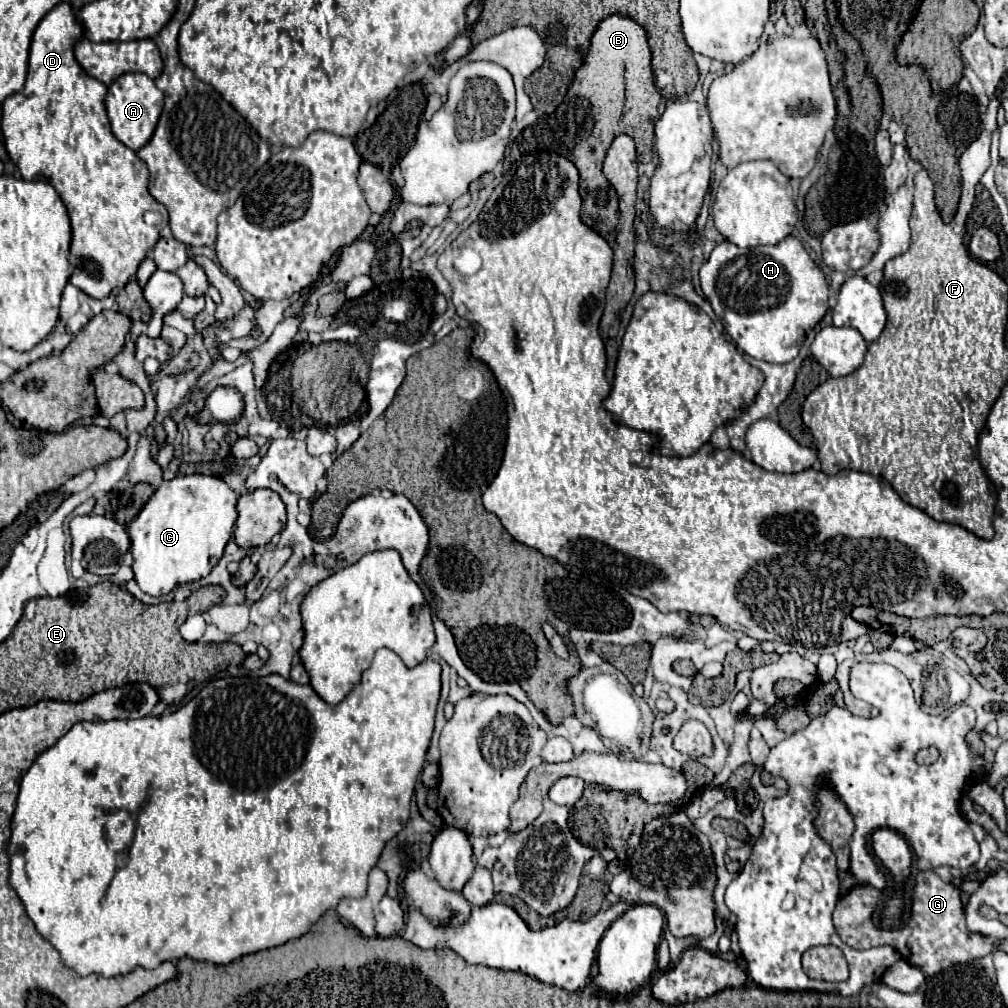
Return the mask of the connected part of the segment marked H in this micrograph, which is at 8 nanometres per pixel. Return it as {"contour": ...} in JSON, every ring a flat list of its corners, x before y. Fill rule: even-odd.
{"contour":[[792,235,776,245,752,249,740,249,730,241,716,245,700,269,700,285,736,345,750,357,768,363,796,359,808,331,830,307,824,273,802,241]]}

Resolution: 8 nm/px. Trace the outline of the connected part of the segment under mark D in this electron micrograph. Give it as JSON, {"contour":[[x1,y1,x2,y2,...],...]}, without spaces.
{"contour":[[62,1,40,21,32,37,26,85,20,93,10,95,2,105,2,133,6,151,16,163,22,179,48,179,68,209,72,223,70,263,74,265,70,283,86,295,102,299,114,289,124,287,136,275,138,265,152,251,160,231,168,225,168,213,166,207,148,191,150,173,146,163,138,159,132,149,120,143,110,129,104,105,108,87,90,77,74,57,74,47,84,37,84,29,76,15,78,9,72,3]]}

